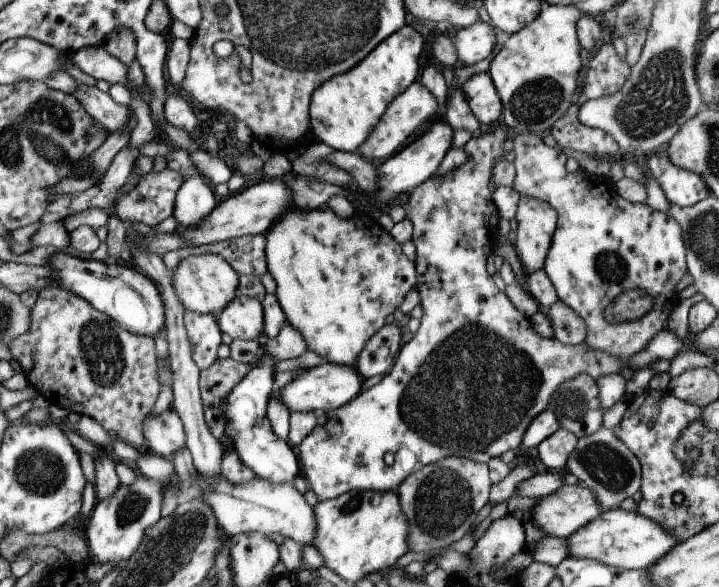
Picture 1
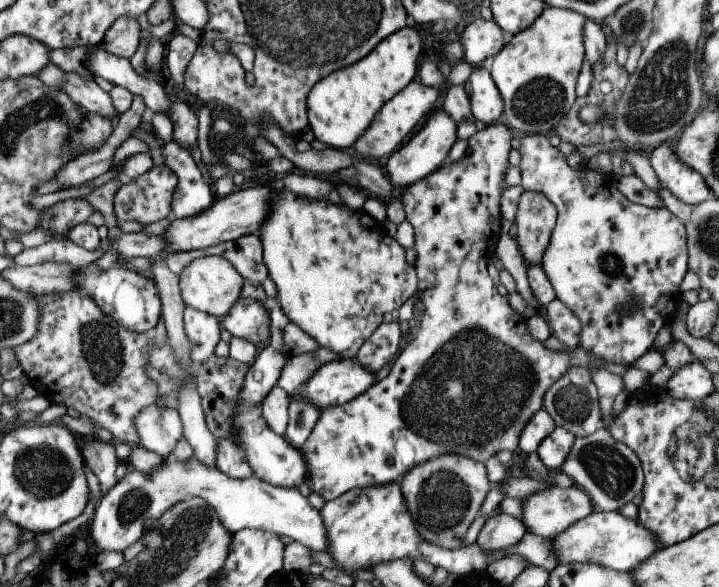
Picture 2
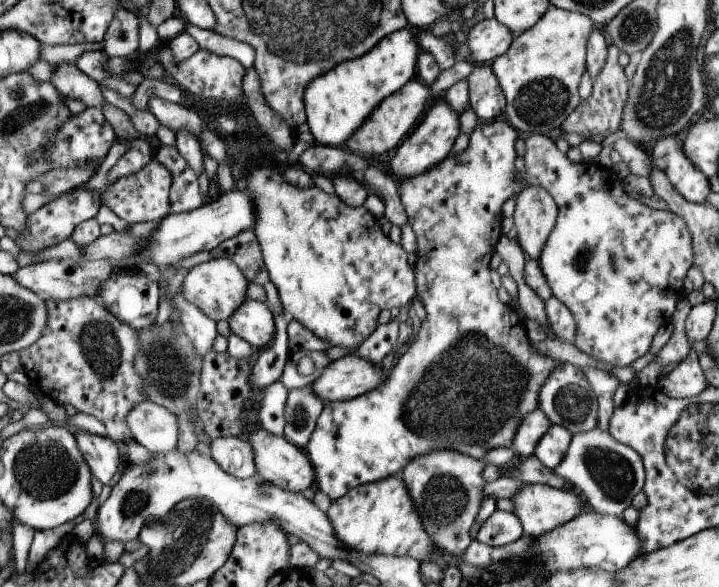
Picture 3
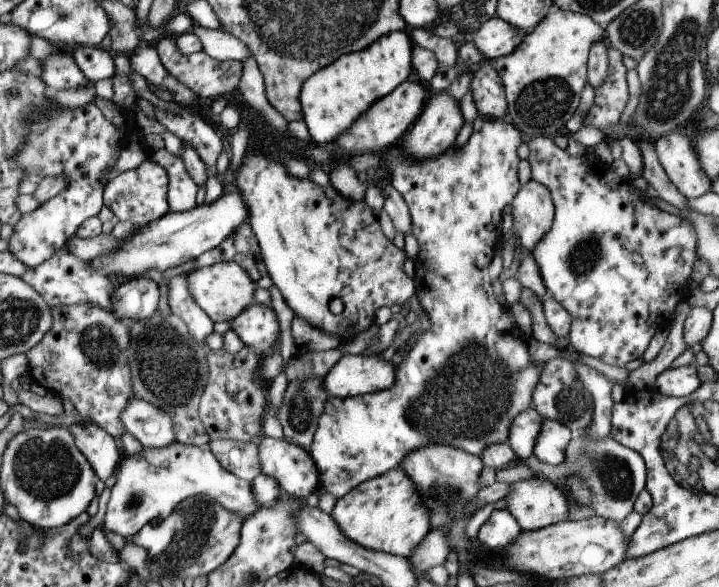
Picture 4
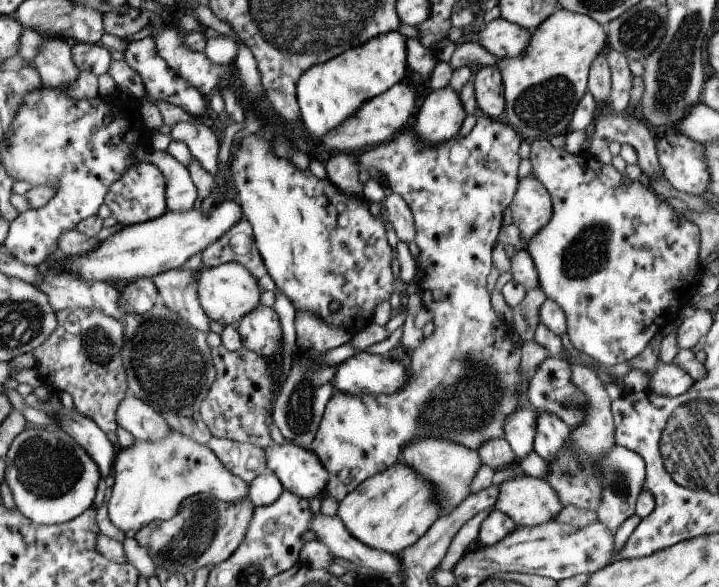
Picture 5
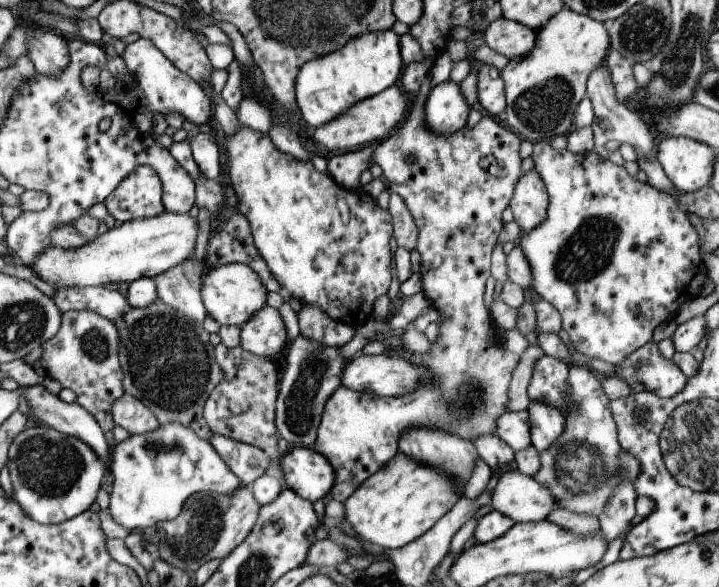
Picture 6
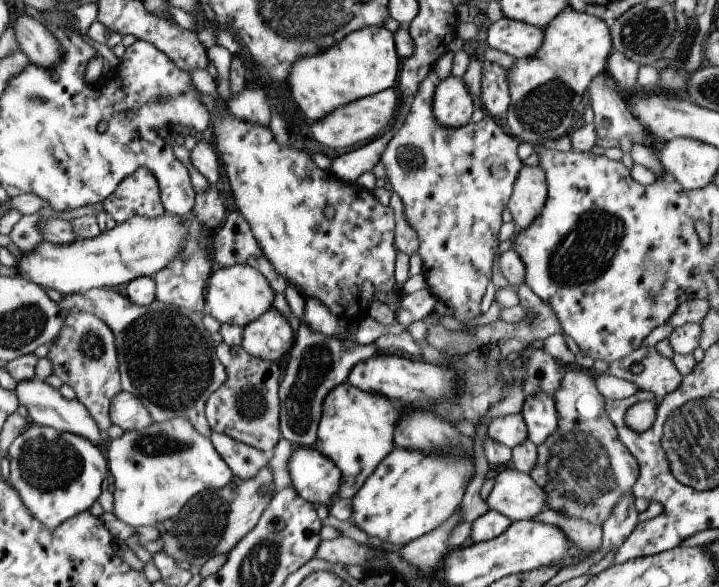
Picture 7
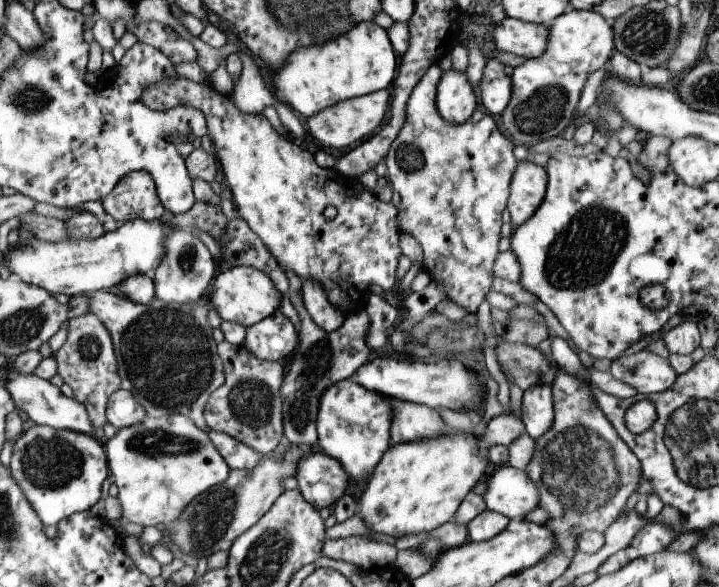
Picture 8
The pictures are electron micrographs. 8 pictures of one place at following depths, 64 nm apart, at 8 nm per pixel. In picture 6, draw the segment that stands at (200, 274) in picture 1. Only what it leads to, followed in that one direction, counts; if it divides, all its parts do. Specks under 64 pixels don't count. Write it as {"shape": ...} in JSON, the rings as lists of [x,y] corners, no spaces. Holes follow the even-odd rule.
{"shape":[[[230,263],[207,268],[203,276],[201,295],[206,312],[221,325],[244,324],[266,306],[267,288],[262,279],[244,263]]]}

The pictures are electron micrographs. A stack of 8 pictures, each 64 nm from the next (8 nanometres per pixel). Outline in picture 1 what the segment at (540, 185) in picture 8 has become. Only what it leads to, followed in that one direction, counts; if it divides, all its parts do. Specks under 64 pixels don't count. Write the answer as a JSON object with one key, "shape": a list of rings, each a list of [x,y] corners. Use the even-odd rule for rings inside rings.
{"shape":[[[522,195],[515,218],[518,225],[514,246],[524,270],[529,274],[543,269],[557,227],[557,210],[549,202]]]}

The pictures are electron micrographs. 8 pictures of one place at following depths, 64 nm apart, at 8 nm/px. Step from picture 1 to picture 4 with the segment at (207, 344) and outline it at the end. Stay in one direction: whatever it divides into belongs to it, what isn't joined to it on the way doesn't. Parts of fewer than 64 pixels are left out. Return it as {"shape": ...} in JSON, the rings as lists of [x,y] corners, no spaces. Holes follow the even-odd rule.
{"shape":[[[176,275],[167,282],[170,310],[179,316],[189,328],[192,336],[203,348],[206,337],[213,332],[213,320],[198,306],[187,283],[187,275]]]}

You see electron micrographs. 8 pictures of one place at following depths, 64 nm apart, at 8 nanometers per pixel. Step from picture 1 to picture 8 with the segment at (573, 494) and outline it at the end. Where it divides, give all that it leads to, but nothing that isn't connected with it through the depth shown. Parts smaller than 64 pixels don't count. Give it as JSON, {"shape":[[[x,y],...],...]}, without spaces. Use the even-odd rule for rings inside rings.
{"shape":[[[510,465],[497,466],[486,483],[483,495],[486,508],[509,519],[524,519],[528,511],[539,506],[537,488],[523,470]]]}

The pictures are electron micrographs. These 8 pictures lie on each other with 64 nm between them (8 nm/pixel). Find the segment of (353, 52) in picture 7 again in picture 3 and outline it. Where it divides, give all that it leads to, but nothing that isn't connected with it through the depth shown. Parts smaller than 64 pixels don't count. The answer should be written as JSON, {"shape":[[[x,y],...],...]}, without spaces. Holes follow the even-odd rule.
{"shape":[[[405,26],[382,38],[366,54],[340,61],[332,70],[327,70],[324,74],[313,78],[304,89],[303,101],[307,123],[315,143],[331,147],[344,146],[345,140],[353,136],[382,100],[401,89],[410,79],[416,78],[416,59],[419,52],[421,48],[416,31]]]}

